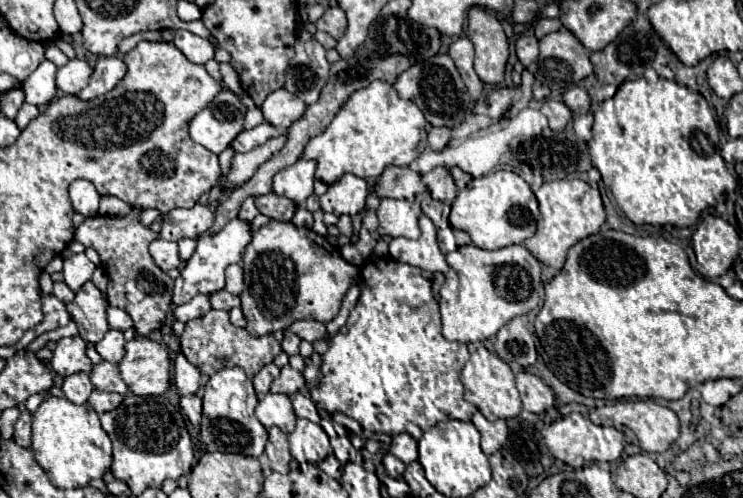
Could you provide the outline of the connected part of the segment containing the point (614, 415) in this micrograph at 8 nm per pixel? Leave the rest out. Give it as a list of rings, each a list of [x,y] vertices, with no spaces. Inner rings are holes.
[[[632,400],[632,402],[616,402],[610,406],[602,406],[594,410],[602,426],[614,426],[620,432],[626,432],[626,440],[640,446],[646,452],[666,452],[672,442],[680,436],[680,420],[670,410],[652,400]]]

